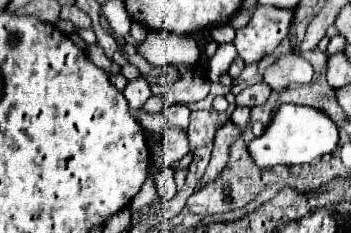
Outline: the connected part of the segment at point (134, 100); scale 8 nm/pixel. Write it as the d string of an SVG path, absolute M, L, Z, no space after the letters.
M138 76L136 80L130 80L128 86L124 88L124 96L126 96L130 108L140 108L140 106L148 100L150 94L152 94L152 92L150 92L148 80L142 78L142 76Z

